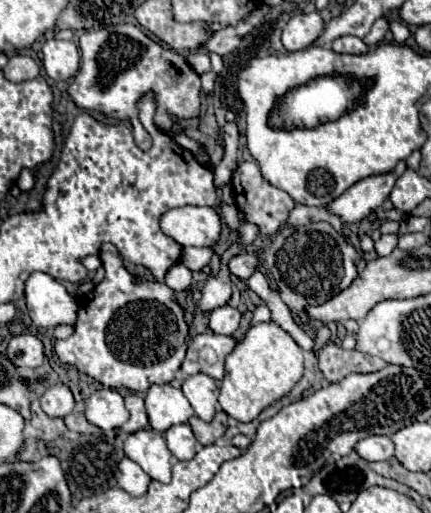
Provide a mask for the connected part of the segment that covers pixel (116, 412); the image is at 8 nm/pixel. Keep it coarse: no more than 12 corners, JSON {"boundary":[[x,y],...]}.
{"boundary":[[99,389],[85,403],[87,421],[119,429],[129,411],[115,389]]}

